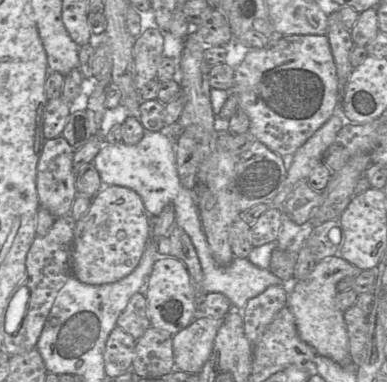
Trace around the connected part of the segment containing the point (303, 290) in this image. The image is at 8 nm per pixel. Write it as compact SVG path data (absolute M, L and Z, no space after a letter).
M332 256L317 262L314 270L304 280L283 282L288 287L288 304L295 317L298 335L313 347L318 355L328 357L341 366L352 363L348 332L342 312L336 303L337 283L346 276L357 276L362 270L341 256Z

